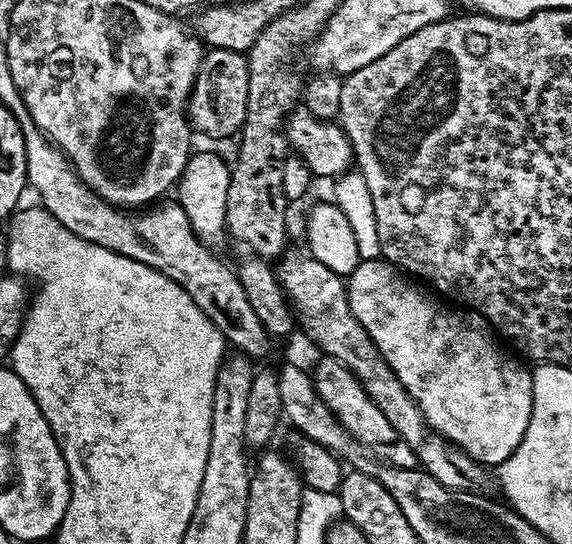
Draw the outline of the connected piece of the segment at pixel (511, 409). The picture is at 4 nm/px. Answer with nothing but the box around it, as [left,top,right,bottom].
[307,202,533,466]

